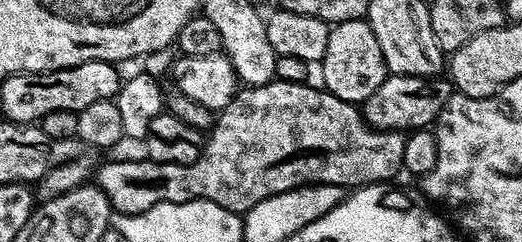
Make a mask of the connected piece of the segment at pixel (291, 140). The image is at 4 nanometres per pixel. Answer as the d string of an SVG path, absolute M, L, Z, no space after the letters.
M276 78L272 83L267 85L259 85L258 87L242 86L234 95L233 100L222 107L216 116L215 122L208 132L205 147L201 151L201 155L195 162L189 165L175 165L174 163L157 163L154 159L148 157L140 157L141 159L113 159L110 163L105 163L101 168L96 168L95 185L107 197L110 208L119 215L134 215L135 213L143 213L147 209L151 209L160 203L186 203L189 199L206 199L207 201L215 201L215 205L223 205L223 209L231 209L238 213L249 211L255 205L259 205L259 201L263 201L267 197L275 197L279 193L287 193L296 187L308 187L310 183L322 183L323 185L335 185L346 189L356 189L359 187L369 187L372 183L388 184L397 175L397 171L402 170L401 162L403 161L403 145L405 144L405 135L400 131L380 131L375 129L365 120L361 114L361 108L358 104L348 103L339 97L335 97L330 91L322 89L320 86L309 87L308 82L288 83L282 79Z

